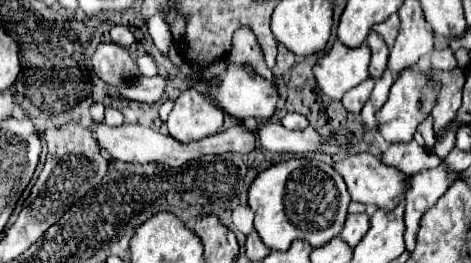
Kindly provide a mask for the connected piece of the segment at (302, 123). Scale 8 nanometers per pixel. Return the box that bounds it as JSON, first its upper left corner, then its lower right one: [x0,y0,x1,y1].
[282,113,308,131]

